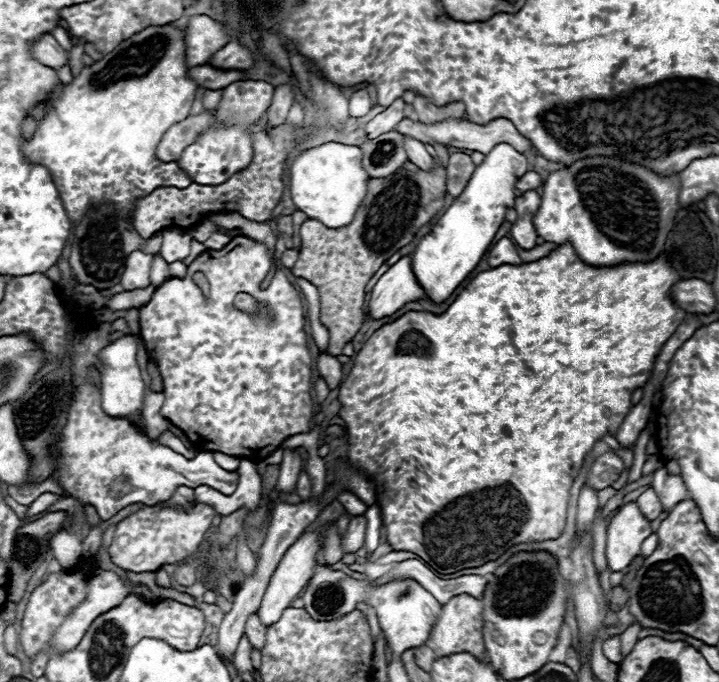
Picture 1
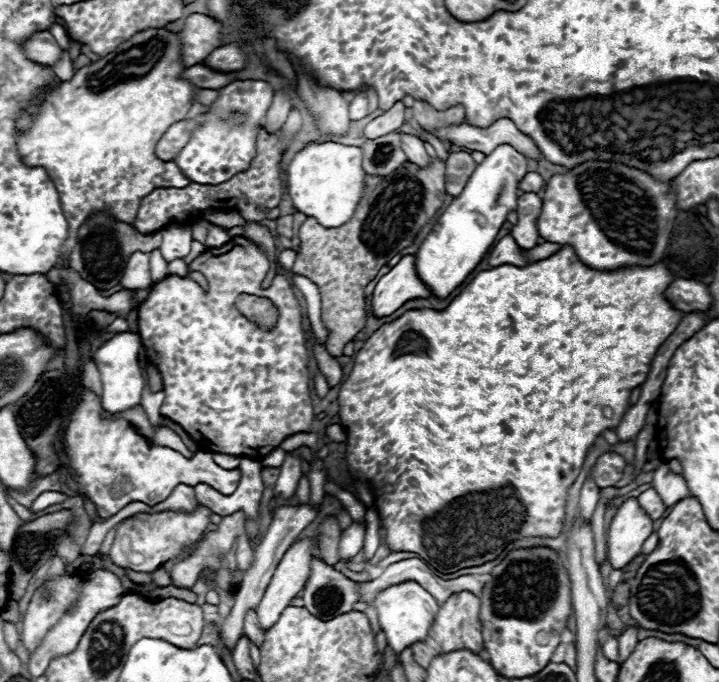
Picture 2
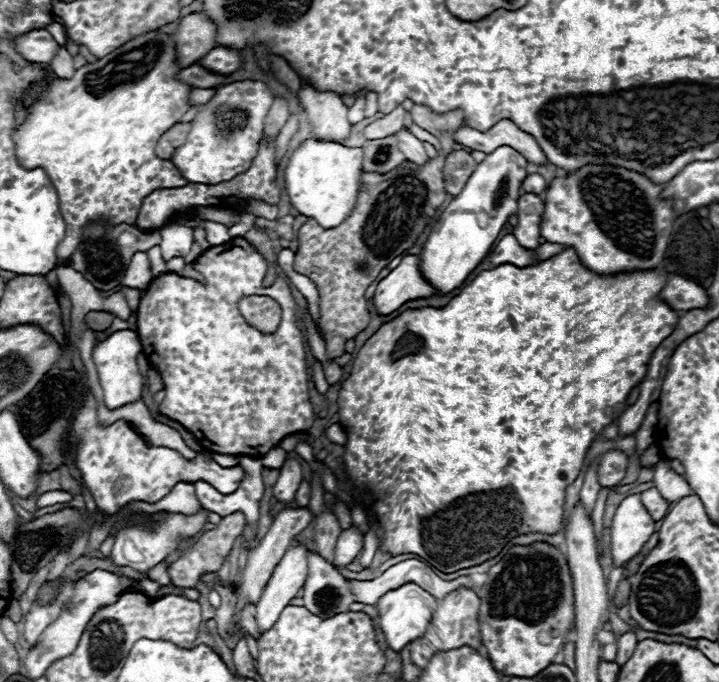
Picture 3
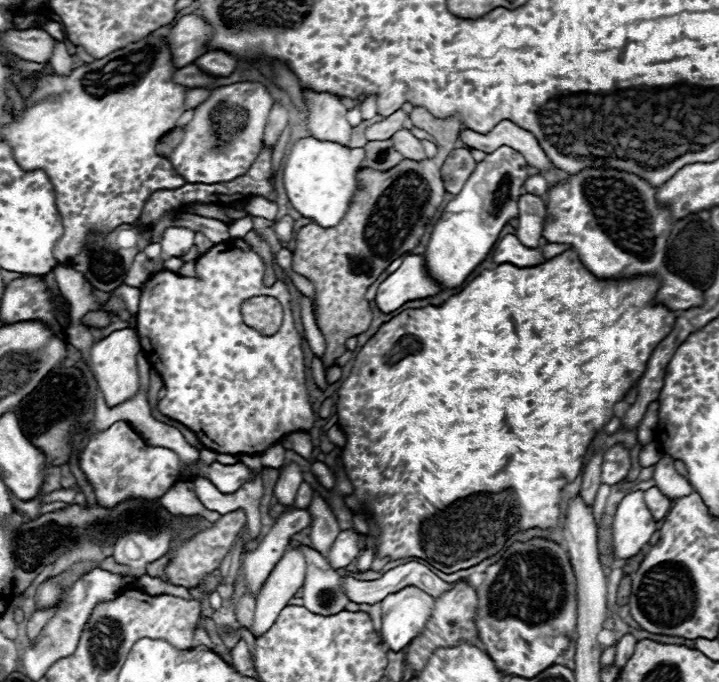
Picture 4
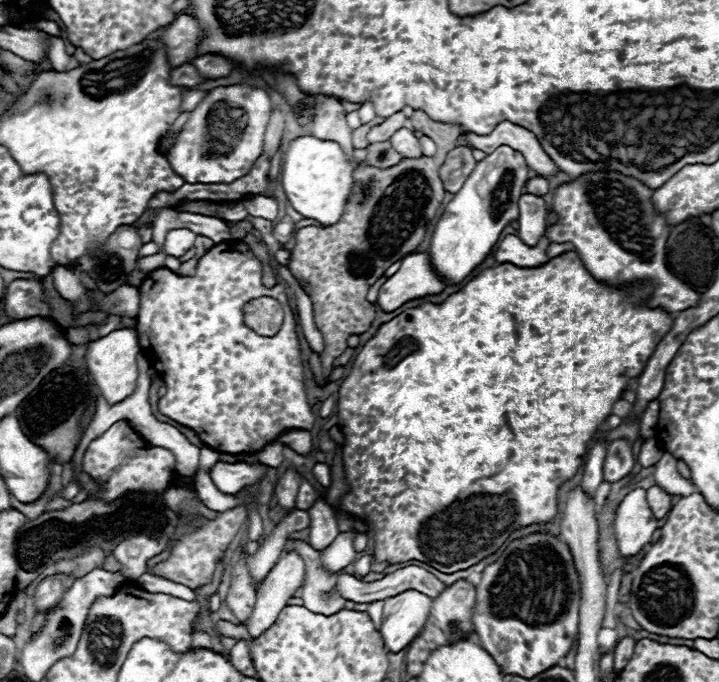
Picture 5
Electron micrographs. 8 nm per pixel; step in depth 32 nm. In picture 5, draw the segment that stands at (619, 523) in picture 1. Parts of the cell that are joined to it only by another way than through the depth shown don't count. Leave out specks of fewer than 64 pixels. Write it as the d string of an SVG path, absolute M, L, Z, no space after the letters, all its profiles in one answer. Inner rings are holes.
M636 488L624 496L614 520L614 536L622 558L638 554L650 540L658 520L646 502L646 490Z

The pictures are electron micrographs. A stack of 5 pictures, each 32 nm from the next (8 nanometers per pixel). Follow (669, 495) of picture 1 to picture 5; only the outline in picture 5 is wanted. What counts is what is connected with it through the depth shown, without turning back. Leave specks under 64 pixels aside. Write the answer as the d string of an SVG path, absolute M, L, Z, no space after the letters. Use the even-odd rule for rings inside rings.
M664 452L664 456L660 458L660 462L654 464L654 480L656 480L656 486L660 486L666 494L670 496L688 496L692 494L696 488L690 480L682 478L676 470L676 464L674 464L674 456Z

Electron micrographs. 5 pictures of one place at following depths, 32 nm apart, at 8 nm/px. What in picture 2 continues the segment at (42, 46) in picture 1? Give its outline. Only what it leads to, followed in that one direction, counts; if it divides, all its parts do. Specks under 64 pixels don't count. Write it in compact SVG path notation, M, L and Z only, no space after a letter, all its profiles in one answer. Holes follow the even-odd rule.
M40 32L26 42L28 58L32 58L44 66L54 66L62 58L62 52L64 50L56 44L56 40L52 38L50 32Z

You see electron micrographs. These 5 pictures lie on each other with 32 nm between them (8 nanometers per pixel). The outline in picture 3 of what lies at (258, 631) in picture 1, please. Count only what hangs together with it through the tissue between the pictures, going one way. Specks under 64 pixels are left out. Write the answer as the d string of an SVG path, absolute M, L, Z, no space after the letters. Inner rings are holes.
M254 606L244 608L244 612L242 612L242 630L248 632L254 640L262 638L262 634L258 632L258 626L256 626L256 608Z

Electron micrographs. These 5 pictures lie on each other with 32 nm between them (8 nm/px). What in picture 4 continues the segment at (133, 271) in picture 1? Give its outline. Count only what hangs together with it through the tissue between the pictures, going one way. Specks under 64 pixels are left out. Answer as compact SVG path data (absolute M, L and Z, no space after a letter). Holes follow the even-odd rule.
M136 254L136 256L134 256L134 262L132 262L132 266L130 266L130 270L128 270L126 278L124 278L124 284L126 284L126 286L142 288L142 286L150 280L152 272L146 270L146 260L148 260L146 254Z

